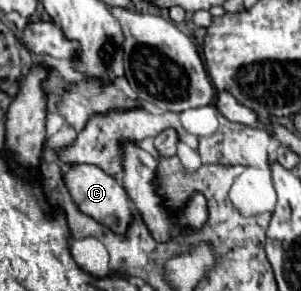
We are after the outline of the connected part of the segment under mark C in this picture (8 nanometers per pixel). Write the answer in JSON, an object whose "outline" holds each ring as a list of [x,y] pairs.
{"outline":[[[74,165],[64,175],[66,175],[66,187],[82,213],[86,213],[86,215],[94,217],[98,223],[110,227],[116,235],[126,235],[130,223],[134,221],[130,197],[112,175],[100,171],[100,167],[96,167],[96,165]]]}

